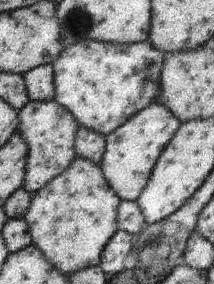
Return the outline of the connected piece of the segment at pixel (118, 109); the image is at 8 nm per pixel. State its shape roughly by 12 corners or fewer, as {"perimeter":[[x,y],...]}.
{"perimeter":[[83,40],[54,62],[55,101],[107,137],[162,98],[150,40]]}

